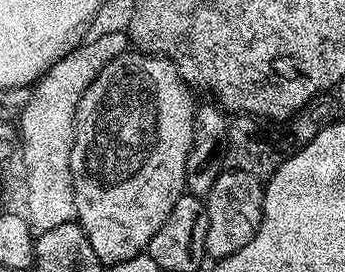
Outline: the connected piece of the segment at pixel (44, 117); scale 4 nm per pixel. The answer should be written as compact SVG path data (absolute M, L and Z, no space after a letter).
M110 30L107 34L98 34L92 38L83 41L75 50L64 55L59 62L52 64L48 73L38 79L16 122L18 134L26 130L26 166L30 166L30 198L34 198L34 202L30 202L30 214L34 214L33 229L38 232L75 221L76 204L72 188L70 153L74 143L76 108L84 92L92 84L92 80L96 80L96 76L100 76L103 68L112 60L116 60L116 56L125 54L128 50L128 38L123 31L121 34L118 30Z

